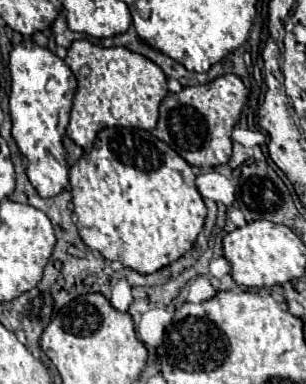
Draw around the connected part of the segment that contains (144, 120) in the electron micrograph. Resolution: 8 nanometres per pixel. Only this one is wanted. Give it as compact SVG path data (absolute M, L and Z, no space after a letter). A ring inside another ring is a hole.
M73 41L65 63L77 77L77 89L73 97L73 109L71 109L71 121L67 125L67 135L83 149L91 149L91 143L95 141L95 135L103 127L139 127L139 129L153 129L159 119L159 103L167 95L167 79L153 61L147 57L133 53L125 47L99 47L89 41Z

